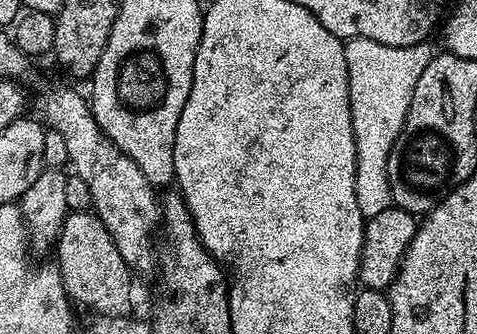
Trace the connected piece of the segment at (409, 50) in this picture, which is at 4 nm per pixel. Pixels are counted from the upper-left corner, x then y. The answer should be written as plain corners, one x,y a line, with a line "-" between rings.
361,36
345,43
350,110
356,139
356,197
360,213
366,218
393,207
388,177
390,154
404,128
414,98
414,86
418,86
422,70
426,70
433,58
434,49
430,45
425,42
414,46
386,46

